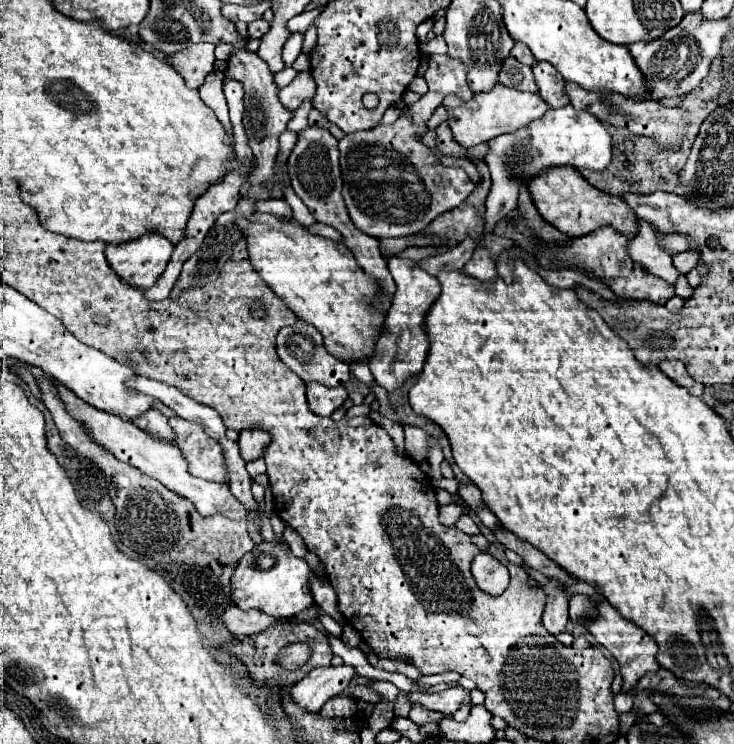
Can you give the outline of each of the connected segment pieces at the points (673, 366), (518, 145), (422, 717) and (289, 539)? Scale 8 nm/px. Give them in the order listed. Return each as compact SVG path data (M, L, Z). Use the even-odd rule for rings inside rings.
M666 360L666 362L660 362L658 368L672 382L676 382L678 386L684 386L692 396L702 396L704 394L704 386L698 386L698 382L694 382L690 378L690 374L686 374L686 366L682 366L682 362L678 362L678 360Z
M572 106L550 108L540 120L490 140L484 156L492 174L492 190L486 200L486 232L492 232L496 222L516 208L520 188L528 186L528 180L538 176L542 170L550 170L554 166L604 170L610 164L610 158L612 140L606 128L592 114L580 114Z
M412 706L412 710L410 710L410 716L408 716L414 724L418 724L418 726L422 726L422 724L438 724L442 718L444 718L444 714L438 714L438 712L426 712L426 710L422 710L422 706Z
M286 526L286 530L284 530L284 540L286 540L286 544L290 546L290 550L292 550L292 554L294 554L296 558L304 558L304 556L306 556L308 550L306 550L302 538L300 538L290 526Z

